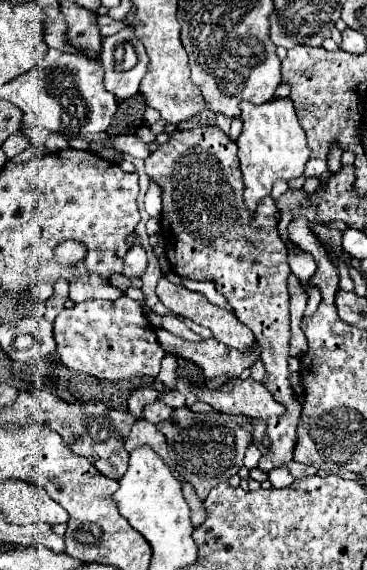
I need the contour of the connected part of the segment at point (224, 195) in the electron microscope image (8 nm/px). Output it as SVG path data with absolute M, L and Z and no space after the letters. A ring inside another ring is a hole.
M198 127L194 131L176 131L172 133L170 141L160 145L148 159L146 159L146 175L162 189L162 231L164 231L164 253L172 267L172 271L184 279L194 281L212 281L216 289L228 299L234 307L236 317L248 325L256 341L260 341L260 359L266 365L266 381L264 387L274 395L278 403L286 407L282 417L270 419L266 435L270 437L270 447L262 455L258 469L270 473L272 469L284 467L292 461L292 451L296 445L296 425L300 421L302 405L294 399L294 391L290 387L290 371L288 371L288 339L290 339L290 317L288 317L288 285L286 279L290 275L286 245L282 243L276 231L276 205L274 199L262 199L254 213L248 211L242 199L242 173L240 163L236 157L236 143L230 141L220 129L216 127Z

